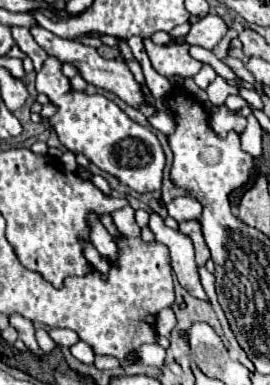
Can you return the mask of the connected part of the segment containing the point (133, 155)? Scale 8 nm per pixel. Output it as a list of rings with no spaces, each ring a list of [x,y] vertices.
[[[47,58],[43,68],[35,78],[37,92],[43,92],[57,112],[49,118],[51,130],[57,134],[59,142],[73,154],[83,154],[99,170],[115,176],[121,184],[133,188],[139,194],[159,192],[161,176],[165,168],[165,154],[157,136],[129,120],[111,100],[101,94],[85,94],[71,88],[69,78],[61,74],[61,62],[57,58]]]

